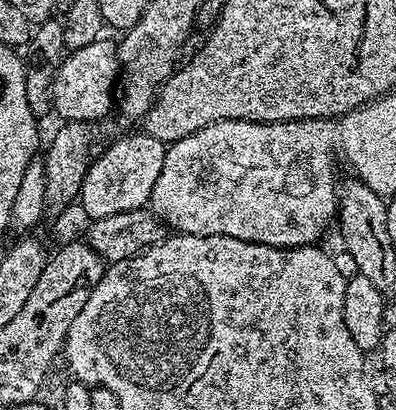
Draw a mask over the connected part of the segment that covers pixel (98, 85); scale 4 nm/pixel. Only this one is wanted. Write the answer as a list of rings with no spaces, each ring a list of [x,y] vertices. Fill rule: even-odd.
[[[101,36],[94,44],[71,51],[58,68],[52,85],[52,110],[60,113],[64,122],[97,123],[113,113],[112,90],[114,94],[118,86],[120,60],[117,43],[106,39]]]

